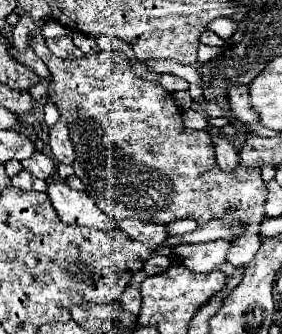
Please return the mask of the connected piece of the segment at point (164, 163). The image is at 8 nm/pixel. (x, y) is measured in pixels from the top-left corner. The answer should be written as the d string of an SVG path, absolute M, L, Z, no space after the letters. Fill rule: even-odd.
M41 33L31 35L31 47L51 73L49 97L61 113L59 121L49 129L49 149L57 161L75 169L75 175L87 187L87 195L95 199L101 211L115 221L135 217L165 225L191 217L199 225L217 219L223 221L225 227L249 227L243 235L237 235L231 241L231 247L257 235L265 217L265 183L261 179L261 169L245 169L239 165L233 173L225 173L217 165L209 131L187 129L181 119L181 109L175 105L171 93L167 93L157 81L135 77L125 53L103 51L99 55L85 55L77 61L61 61L49 53Z

